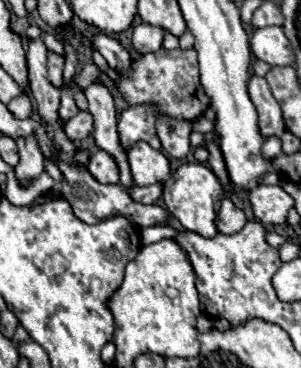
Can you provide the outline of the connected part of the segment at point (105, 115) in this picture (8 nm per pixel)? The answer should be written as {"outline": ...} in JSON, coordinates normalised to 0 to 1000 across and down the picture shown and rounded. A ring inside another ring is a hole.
{"outline":[[[312,226],[279,247],[279,258],[299,280],[292,302],[312,323],[306,372],[312,372],[319,394],[385,438],[385,448],[399,459],[399,503],[419,508],[419,514],[445,508],[439,470],[432,470],[425,432],[419,432],[419,410],[412,410],[412,399],[399,399],[399,361],[392,361],[392,345],[385,345],[392,323],[385,323],[372,253],[359,247],[352,231]]]}

